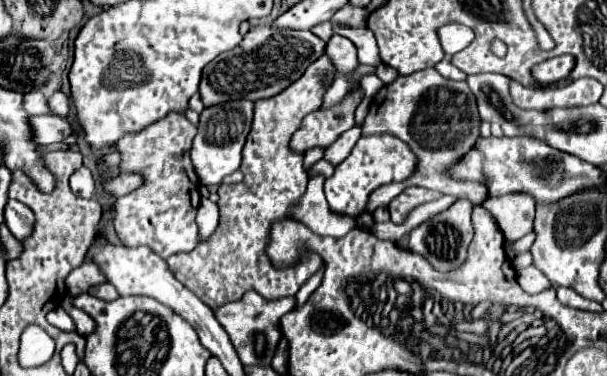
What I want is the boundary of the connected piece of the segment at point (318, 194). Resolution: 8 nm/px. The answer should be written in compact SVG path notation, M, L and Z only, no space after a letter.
M312 175L308 181L306 195L300 203L296 203L296 207L292 207L292 211L294 217L304 223L312 233L322 237L342 237L352 227L356 227L356 217L334 213L328 207L328 201L324 197L324 181L324 175Z

